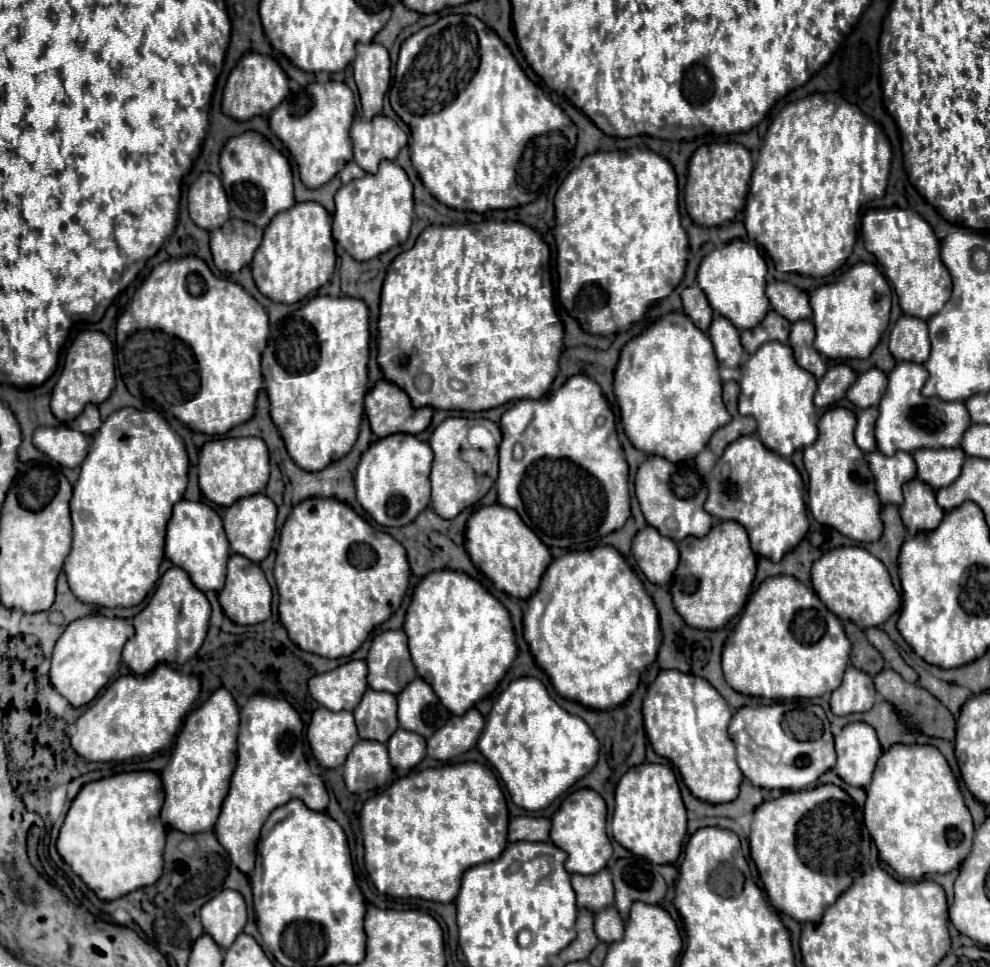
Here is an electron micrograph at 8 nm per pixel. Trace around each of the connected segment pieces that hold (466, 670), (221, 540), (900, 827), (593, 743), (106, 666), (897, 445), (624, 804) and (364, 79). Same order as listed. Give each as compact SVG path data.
M454 569L432 571L416 585L412 603L406 611L404 631L408 635L408 645L418 675L432 685L442 705L448 707L454 715L466 713L470 707L474 707L476 701L488 697L512 665L518 651L508 609L476 579L472 579L464 571Z
M182 499L174 505L174 515L168 523L166 533L166 557L188 571L192 583L202 591L220 591L226 579L226 561L230 557L230 545L226 543L226 533L222 531L222 521L218 513L202 503Z
M892 745L878 759L866 795L864 825L878 847L880 859L900 877L918 879L928 873L948 873L970 853L974 837L972 815L938 747Z
M520 677L514 679L504 693L494 701L488 717L484 735L480 735L478 747L482 755L496 767L500 773L512 801L528 811L540 811L548 807L556 797L560 797L568 787L572 787L580 777L584 777L598 761L600 743L594 737L588 723L568 711L564 711L546 691L540 679L536 677Z
M98 613L80 617L72 621L60 639L56 641L52 667L50 667L50 683L52 687L70 701L70 705L80 707L90 703L100 689L110 681L110 677L118 671L122 647L128 637L134 635L134 627L122 617L104 617Z
M896 363L888 373L886 395L880 401L880 415L876 419L876 443L884 455L894 451L912 453L920 447L958 447L966 427L970 427L970 415L962 401L940 401L922 397L922 387L928 375L920 363Z
M640 763L638 767L630 767L616 787L612 837L634 855L640 855L652 863L674 863L682 851L684 835L686 835L686 807L682 803L682 793L674 771L664 763Z
M356 43L356 59L352 63L352 69L354 69L354 79L358 85L364 117L372 119L374 115L382 113L382 101L390 87L390 57L386 47L382 47L380 43Z

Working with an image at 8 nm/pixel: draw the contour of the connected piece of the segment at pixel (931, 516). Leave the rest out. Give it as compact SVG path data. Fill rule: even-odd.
M918 477L910 483L904 483L904 503L900 507L900 515L904 525L908 527L908 533L916 533L920 529L930 531L938 527L938 523L944 517L944 509L936 503L934 489L920 481Z

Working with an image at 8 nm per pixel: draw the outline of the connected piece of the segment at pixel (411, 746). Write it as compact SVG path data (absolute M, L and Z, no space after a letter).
M400 727L388 739L388 753L392 767L398 773L408 775L412 767L416 767L426 755L426 739L422 739L422 735L414 735L414 731L406 731Z

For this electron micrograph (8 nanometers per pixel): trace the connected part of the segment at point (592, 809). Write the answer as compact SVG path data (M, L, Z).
M578 789L570 793L560 809L552 817L550 841L568 853L566 871L592 875L606 867L606 861L612 855L612 843L606 835L606 803L594 789Z

